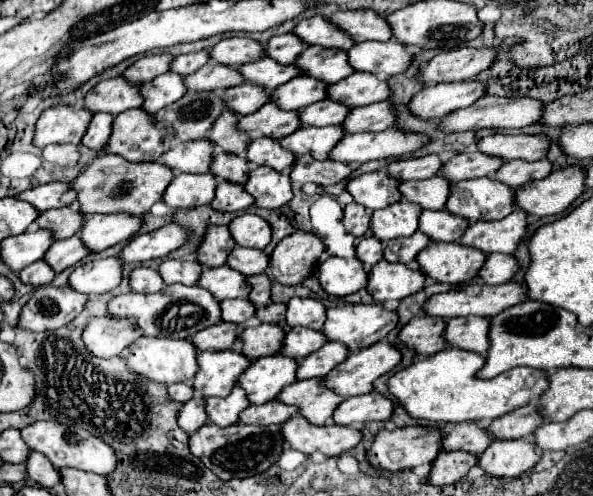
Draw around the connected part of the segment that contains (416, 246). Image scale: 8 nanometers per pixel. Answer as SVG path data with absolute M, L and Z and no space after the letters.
M419 230L413 236L389 240L385 246L385 260L387 262L401 262L405 266L413 266L415 256L419 256L419 252L427 244L429 244L429 236L419 232Z

